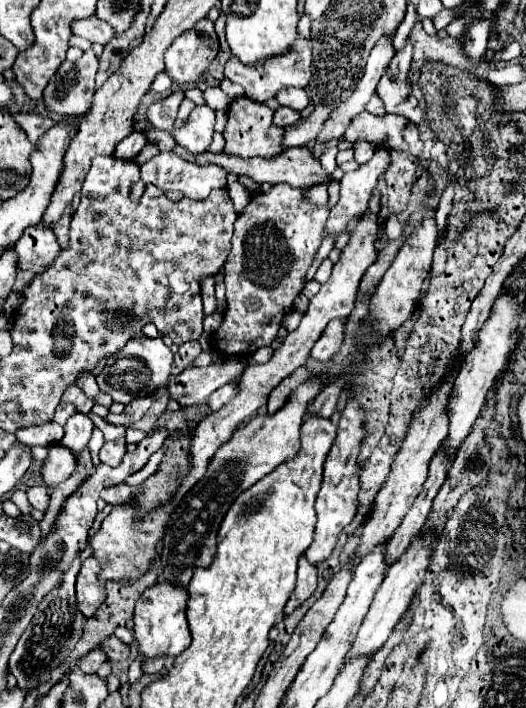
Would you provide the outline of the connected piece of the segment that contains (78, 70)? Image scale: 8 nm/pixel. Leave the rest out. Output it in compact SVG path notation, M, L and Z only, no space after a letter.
M87 50L75 64L65 60L43 92L45 108L57 116L87 114L95 94L97 68L99 64L93 50Z

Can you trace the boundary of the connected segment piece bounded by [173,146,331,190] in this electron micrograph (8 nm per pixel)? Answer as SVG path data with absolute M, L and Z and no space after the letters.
M175 146L173 150L177 156L185 158L187 162L195 162L199 166L207 166L207 164L217 164L221 168L225 168L229 174L245 174L245 176L251 176L255 182L263 184L279 184L279 182L287 182L289 186L293 188L301 188L301 190L309 190L313 186L319 186L319 184L329 184L329 176L327 172L323 170L321 162L313 156L313 152L305 146L297 146L297 148L287 148L285 154L281 154L281 158L273 158L273 162L265 162L265 158L251 158L249 162L245 162L243 158L229 158L227 154L211 154L211 152L205 152L205 154L189 154L185 148L181 146Z

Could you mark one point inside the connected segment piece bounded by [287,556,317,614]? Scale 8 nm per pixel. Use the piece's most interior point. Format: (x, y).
(306, 575)

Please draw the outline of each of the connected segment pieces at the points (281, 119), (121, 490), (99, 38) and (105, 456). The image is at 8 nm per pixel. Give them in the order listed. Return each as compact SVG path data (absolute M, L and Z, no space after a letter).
M279 106L277 112L275 112L275 122L277 126L289 126L289 124L295 124L301 120L301 114L293 108L287 108L287 106Z
M117 484L117 486L111 486L109 490L103 490L101 492L101 498L109 504L109 506L121 506L121 504L127 504L129 498L133 494L133 488L127 486L127 484Z
M85 18L81 22L73 24L73 34L87 38L89 42L99 42L105 46L105 42L111 42L117 34L111 26L107 26L105 22L101 22L99 18Z
M119 438L119 440L113 440L113 442L105 442L101 452L99 452L99 460L103 464L109 464L109 466L119 466L119 462L125 456L125 452L127 452L125 438Z

